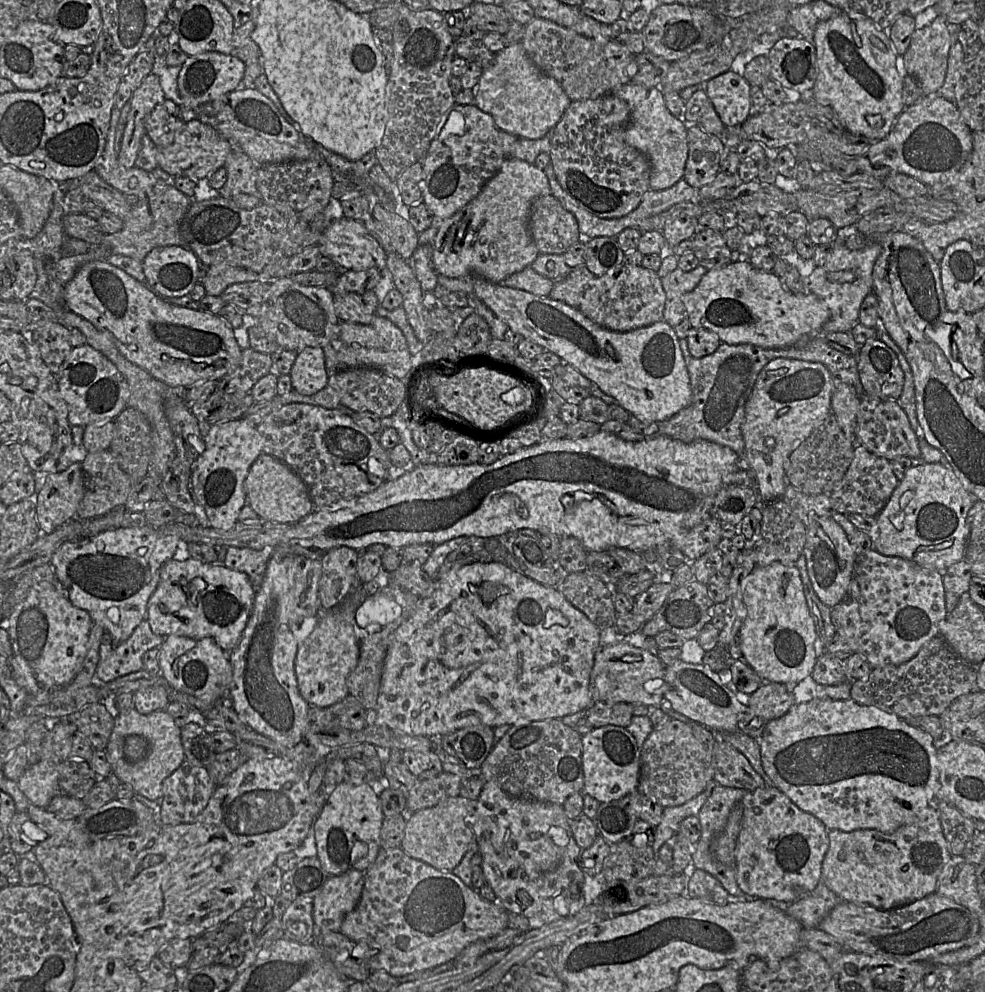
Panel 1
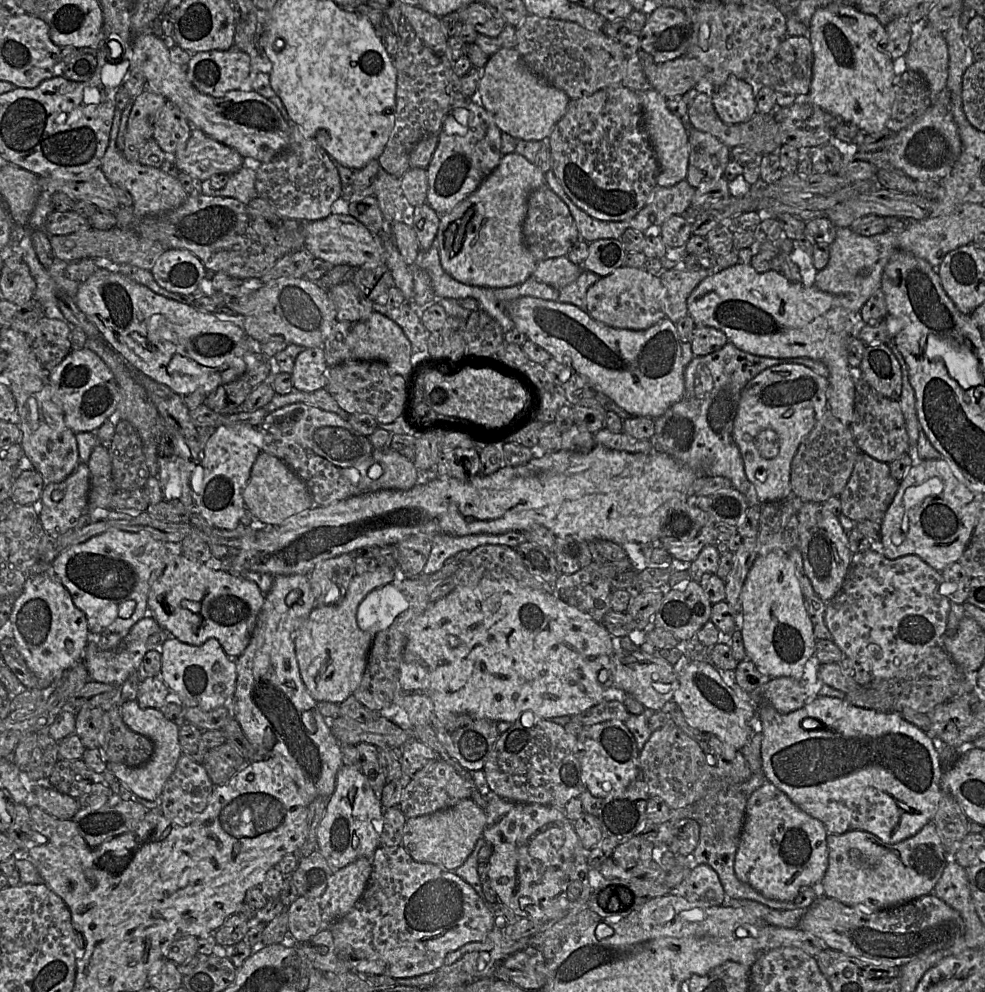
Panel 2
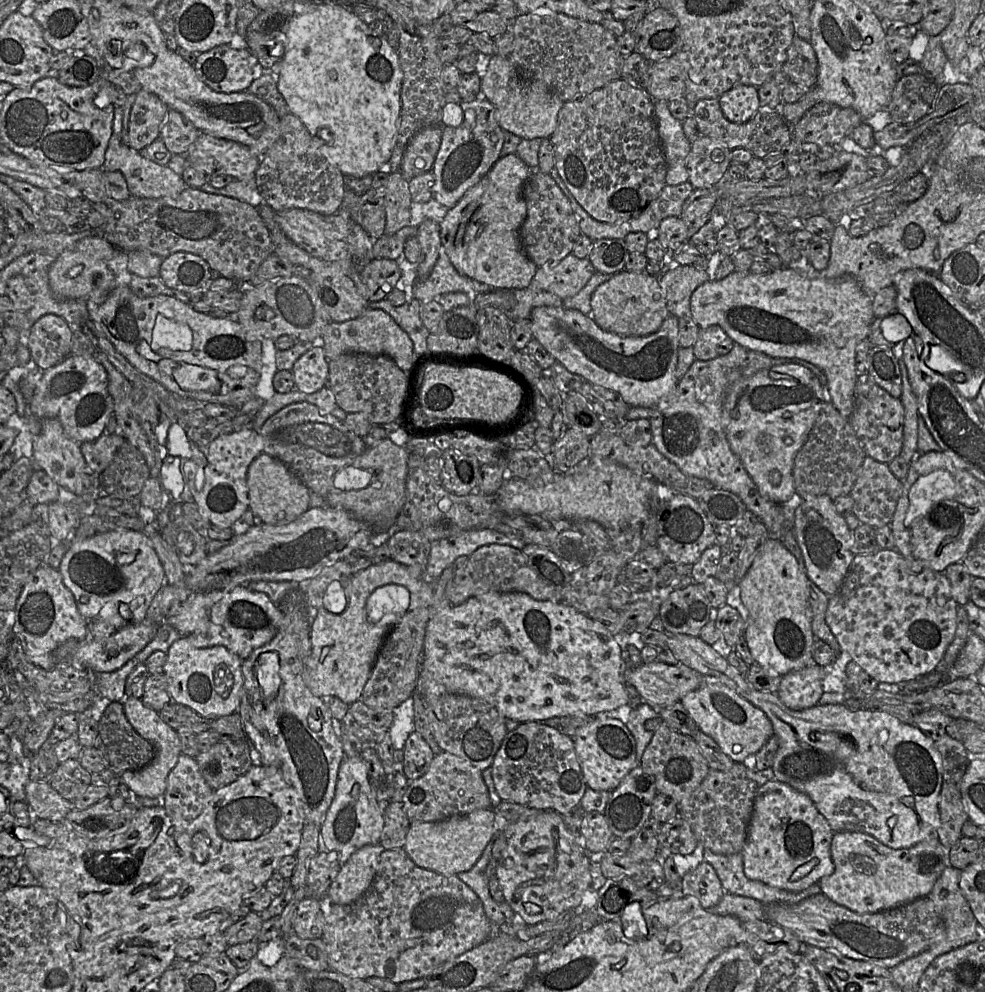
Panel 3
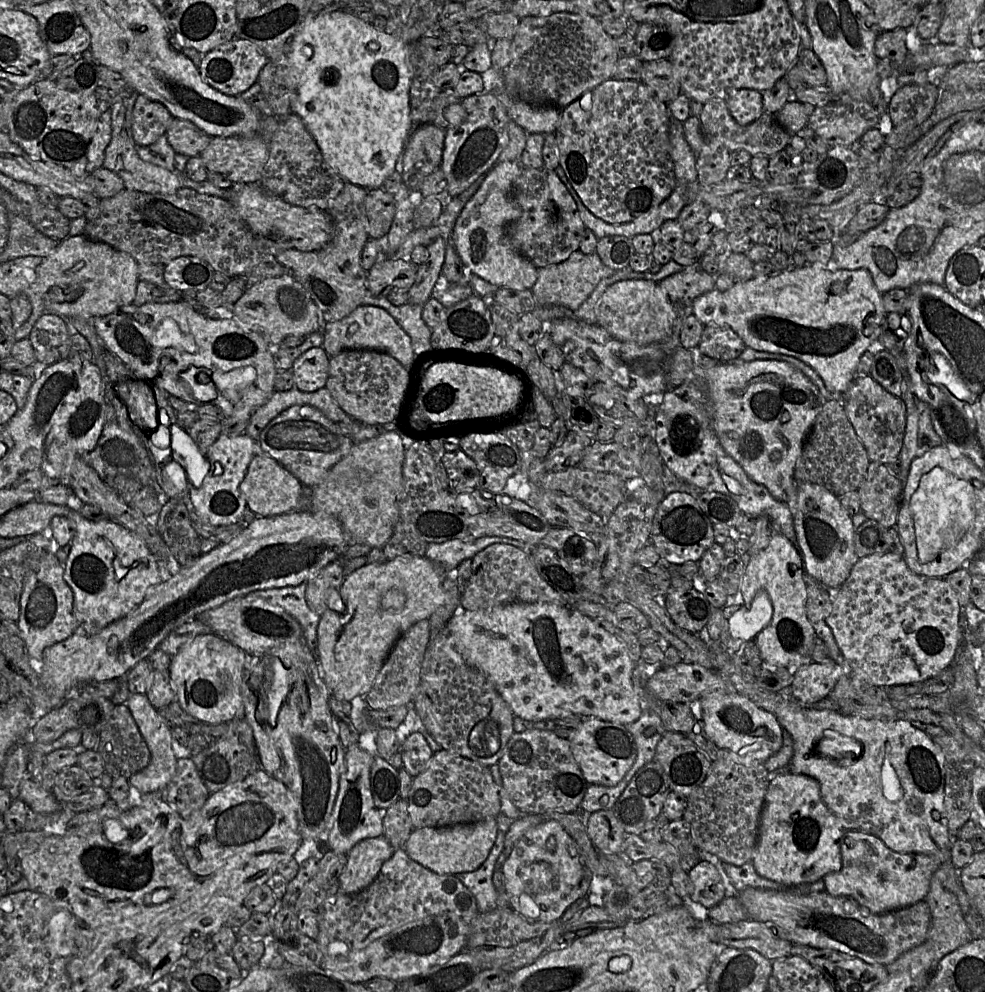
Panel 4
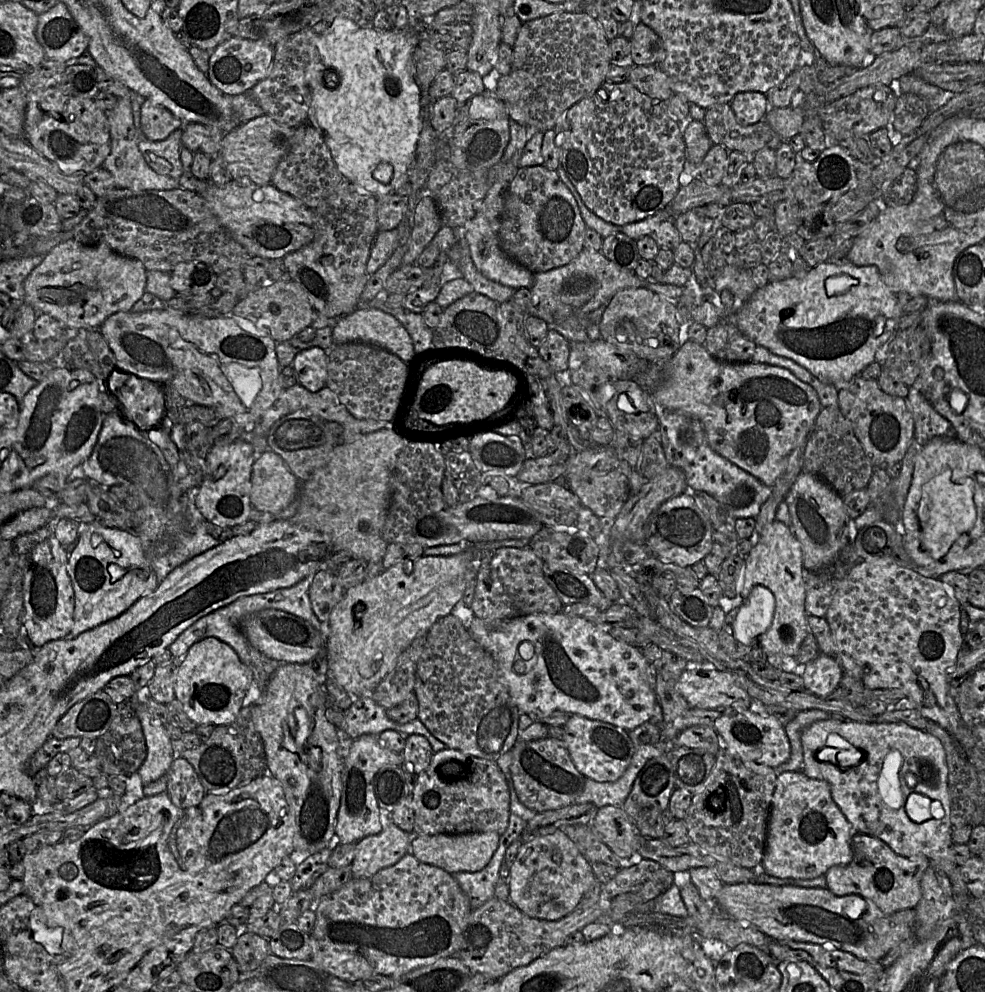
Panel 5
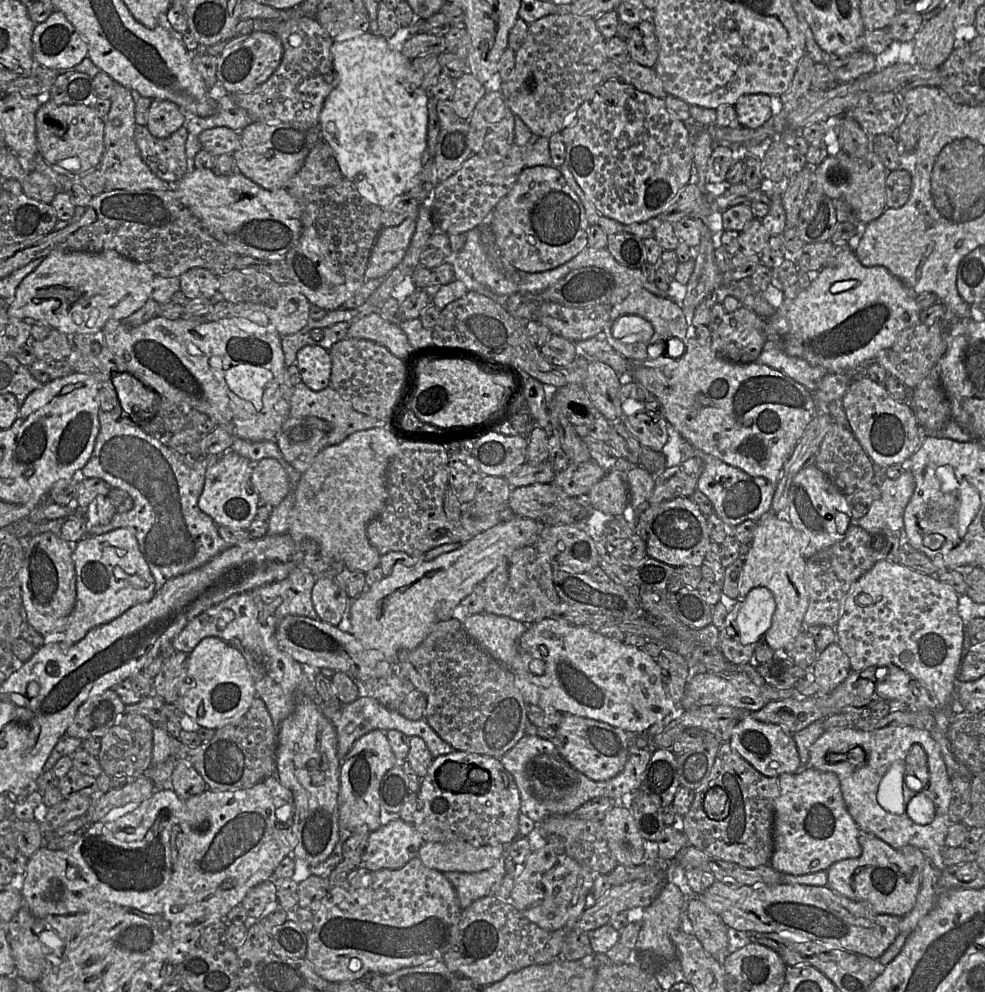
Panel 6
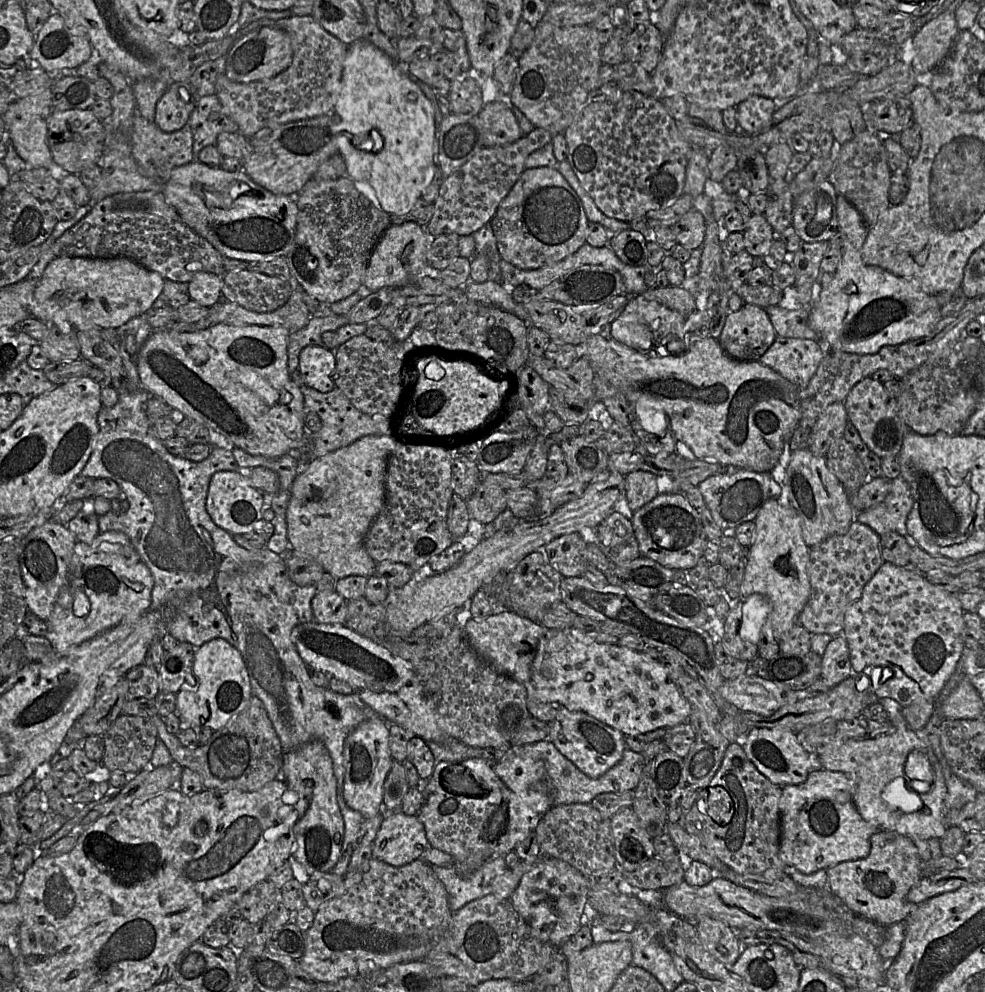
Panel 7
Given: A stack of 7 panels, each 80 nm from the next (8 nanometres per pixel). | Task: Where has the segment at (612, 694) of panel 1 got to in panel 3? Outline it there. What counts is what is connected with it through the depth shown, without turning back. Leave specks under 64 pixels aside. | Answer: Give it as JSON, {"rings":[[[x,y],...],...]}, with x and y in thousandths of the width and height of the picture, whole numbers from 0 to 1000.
{"rings":[[[667,665],[653,668],[645,674],[636,674],[634,685],[645,693],[652,708],[669,719],[707,696],[715,682],[693,669],[678,670]]]}

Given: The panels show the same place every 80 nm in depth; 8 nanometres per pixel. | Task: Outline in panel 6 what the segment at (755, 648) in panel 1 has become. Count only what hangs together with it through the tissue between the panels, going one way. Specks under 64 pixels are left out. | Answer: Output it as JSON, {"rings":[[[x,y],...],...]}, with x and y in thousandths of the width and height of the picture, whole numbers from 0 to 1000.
{"rings":[[[781,516],[769,528],[761,554],[753,574],[750,602],[754,606],[762,594],[777,592],[787,604],[787,617],[784,629],[776,639],[775,645],[787,656],[796,654],[817,634],[816,621],[820,613],[820,598],[817,590],[819,564],[814,558],[813,540],[802,525]]]}

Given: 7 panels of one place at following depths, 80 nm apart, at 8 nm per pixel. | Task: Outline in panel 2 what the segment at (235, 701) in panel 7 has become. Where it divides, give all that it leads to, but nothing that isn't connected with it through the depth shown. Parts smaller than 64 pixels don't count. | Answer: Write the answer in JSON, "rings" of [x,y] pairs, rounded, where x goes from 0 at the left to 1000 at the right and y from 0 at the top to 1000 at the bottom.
{"rings":[[[173,641],[163,652],[163,660],[162,681],[172,696],[181,703],[181,709],[208,717],[227,712],[235,717],[241,673],[239,665],[228,658],[220,644],[213,643],[205,650],[197,651]]]}

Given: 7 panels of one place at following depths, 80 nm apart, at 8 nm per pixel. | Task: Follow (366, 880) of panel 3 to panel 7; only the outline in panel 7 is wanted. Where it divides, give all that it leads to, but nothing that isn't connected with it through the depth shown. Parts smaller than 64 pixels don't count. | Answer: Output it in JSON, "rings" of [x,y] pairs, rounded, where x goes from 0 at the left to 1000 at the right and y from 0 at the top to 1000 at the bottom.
{"rings":[[[407,818],[393,821],[379,848],[379,865],[400,874],[407,874],[423,866],[428,866],[431,858],[438,854],[431,834],[423,822],[415,823]]]}

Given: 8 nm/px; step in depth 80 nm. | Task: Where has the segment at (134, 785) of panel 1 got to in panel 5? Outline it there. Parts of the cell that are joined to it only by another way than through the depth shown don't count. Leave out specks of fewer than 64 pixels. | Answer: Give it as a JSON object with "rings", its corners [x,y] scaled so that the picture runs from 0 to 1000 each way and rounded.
{"rings":[[[145,709],[136,713],[148,746],[149,763],[139,777],[146,791],[169,781],[176,769],[178,755],[170,739],[169,731],[157,724]]]}

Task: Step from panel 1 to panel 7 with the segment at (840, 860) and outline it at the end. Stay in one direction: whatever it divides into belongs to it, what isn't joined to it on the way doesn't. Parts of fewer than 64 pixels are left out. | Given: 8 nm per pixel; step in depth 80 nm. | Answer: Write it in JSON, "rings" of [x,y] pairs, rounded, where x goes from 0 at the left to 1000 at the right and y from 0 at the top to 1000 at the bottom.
{"rings":[[[890,837],[883,846],[884,857],[879,865],[859,868],[840,876],[841,895],[866,920],[896,934],[919,928],[930,911],[921,908],[922,899],[936,885],[936,867],[927,847],[907,838]]]}

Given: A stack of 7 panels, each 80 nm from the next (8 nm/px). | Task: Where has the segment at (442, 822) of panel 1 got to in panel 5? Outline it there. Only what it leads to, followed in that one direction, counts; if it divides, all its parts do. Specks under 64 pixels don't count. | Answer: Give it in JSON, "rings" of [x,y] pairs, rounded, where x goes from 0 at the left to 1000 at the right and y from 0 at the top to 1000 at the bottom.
{"rings":[[[484,839],[475,841],[418,842],[416,859],[425,868],[443,873],[457,881],[483,879],[492,875],[506,855],[508,841]]]}

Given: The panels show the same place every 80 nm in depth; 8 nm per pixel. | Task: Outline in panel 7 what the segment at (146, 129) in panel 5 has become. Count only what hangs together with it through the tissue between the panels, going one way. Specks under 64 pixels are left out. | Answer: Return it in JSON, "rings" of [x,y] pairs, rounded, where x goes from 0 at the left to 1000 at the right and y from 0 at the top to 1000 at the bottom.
{"rings":[[[192,82],[172,84],[158,105],[155,123],[170,134],[183,131],[191,124],[200,100]]]}

